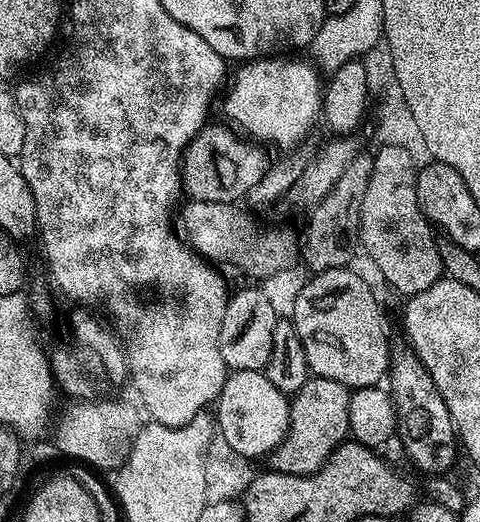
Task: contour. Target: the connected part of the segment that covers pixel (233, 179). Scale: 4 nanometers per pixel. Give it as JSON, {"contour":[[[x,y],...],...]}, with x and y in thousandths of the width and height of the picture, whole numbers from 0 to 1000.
{"contour":[[[433,236],[392,274],[373,310],[373,341],[381,347],[381,370],[400,385],[435,389],[498,389],[515,368],[556,333],[560,310],[529,268],[500,259],[471,238]]]}

